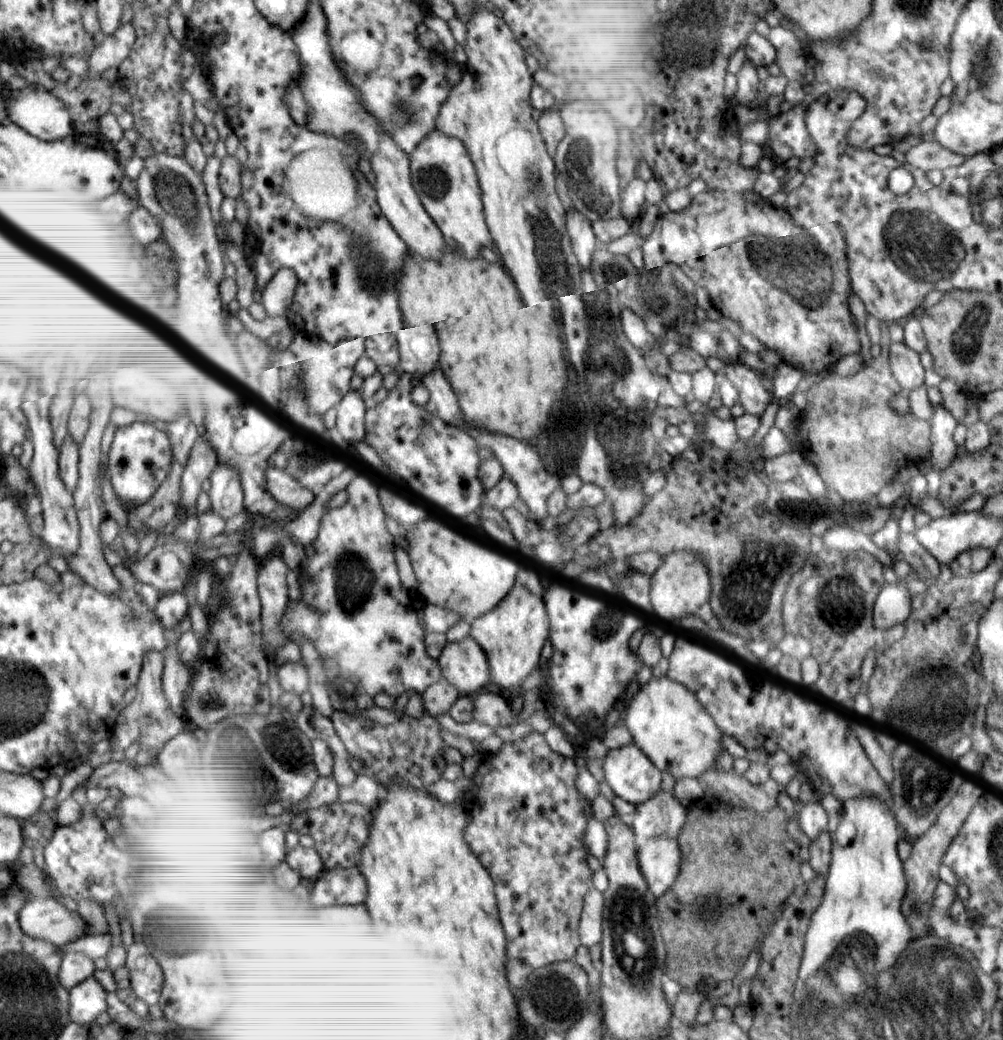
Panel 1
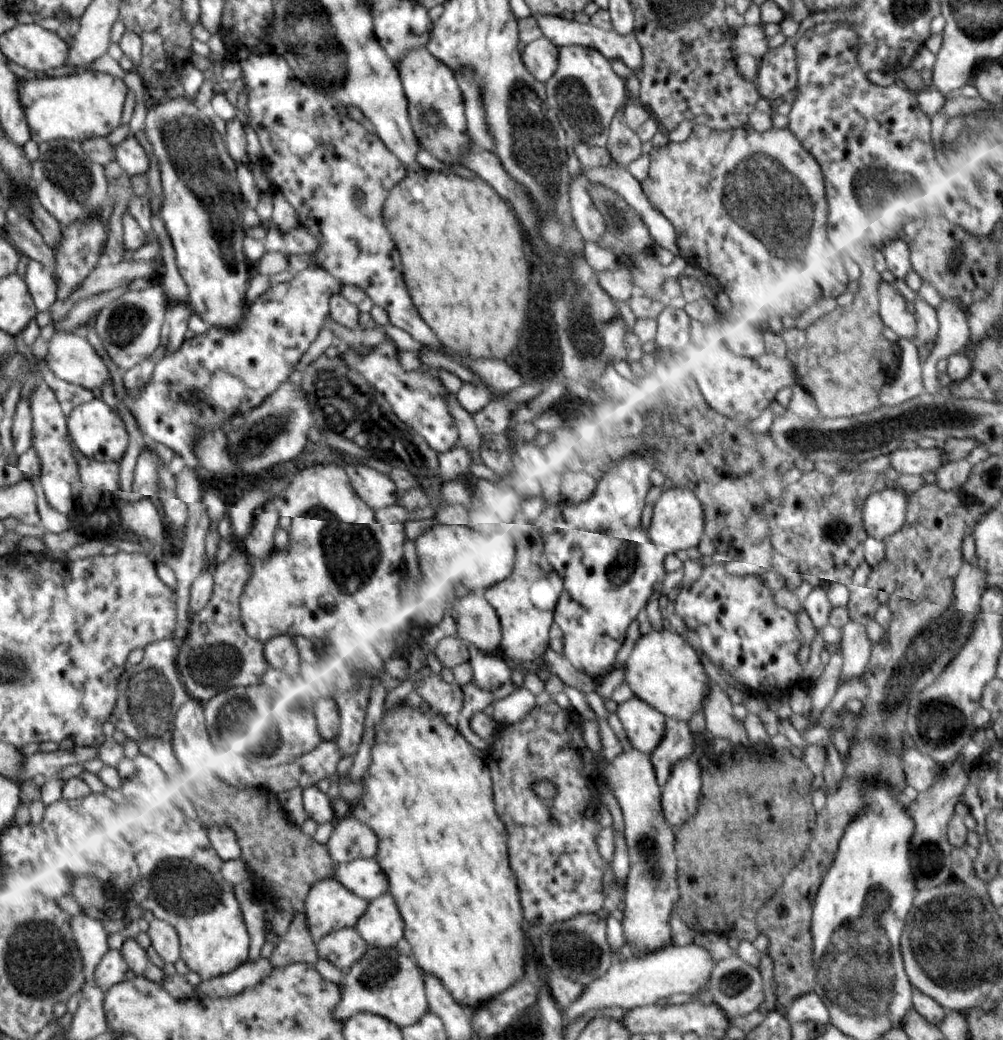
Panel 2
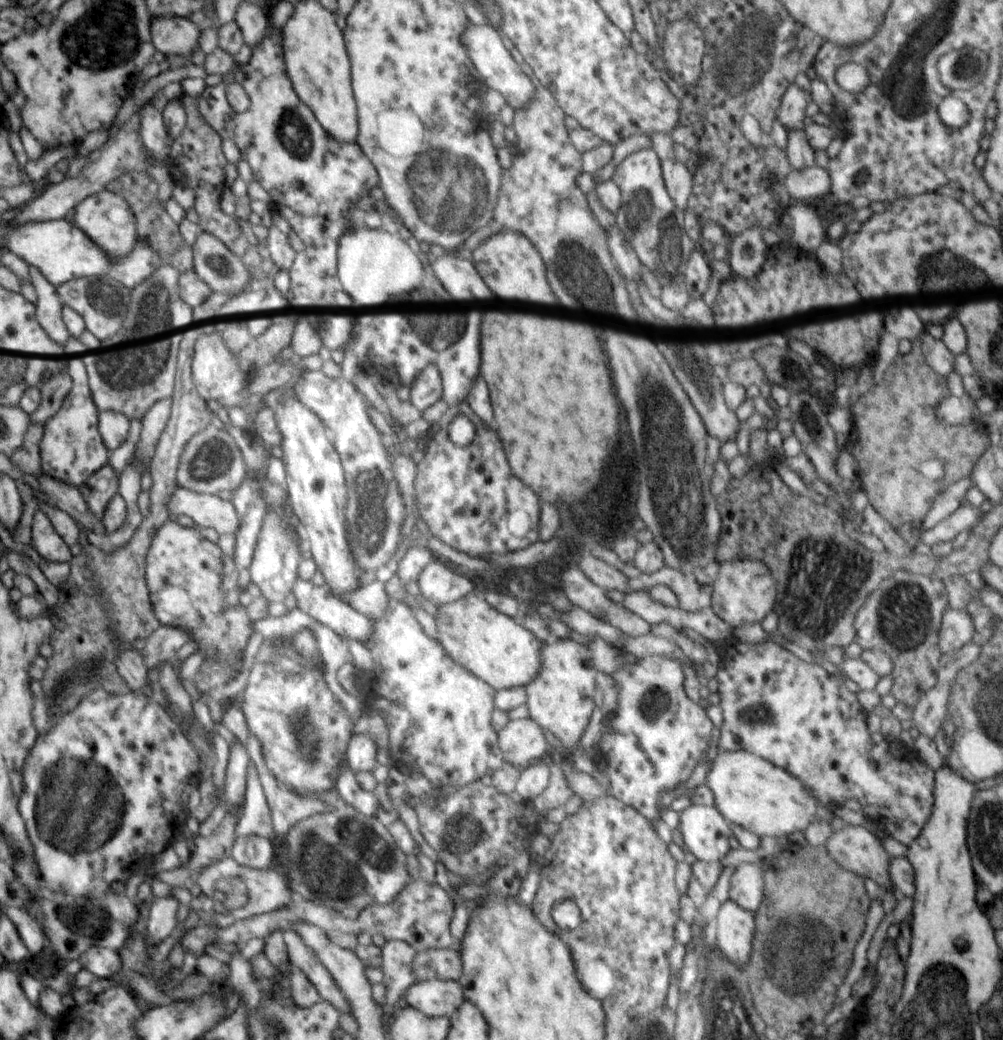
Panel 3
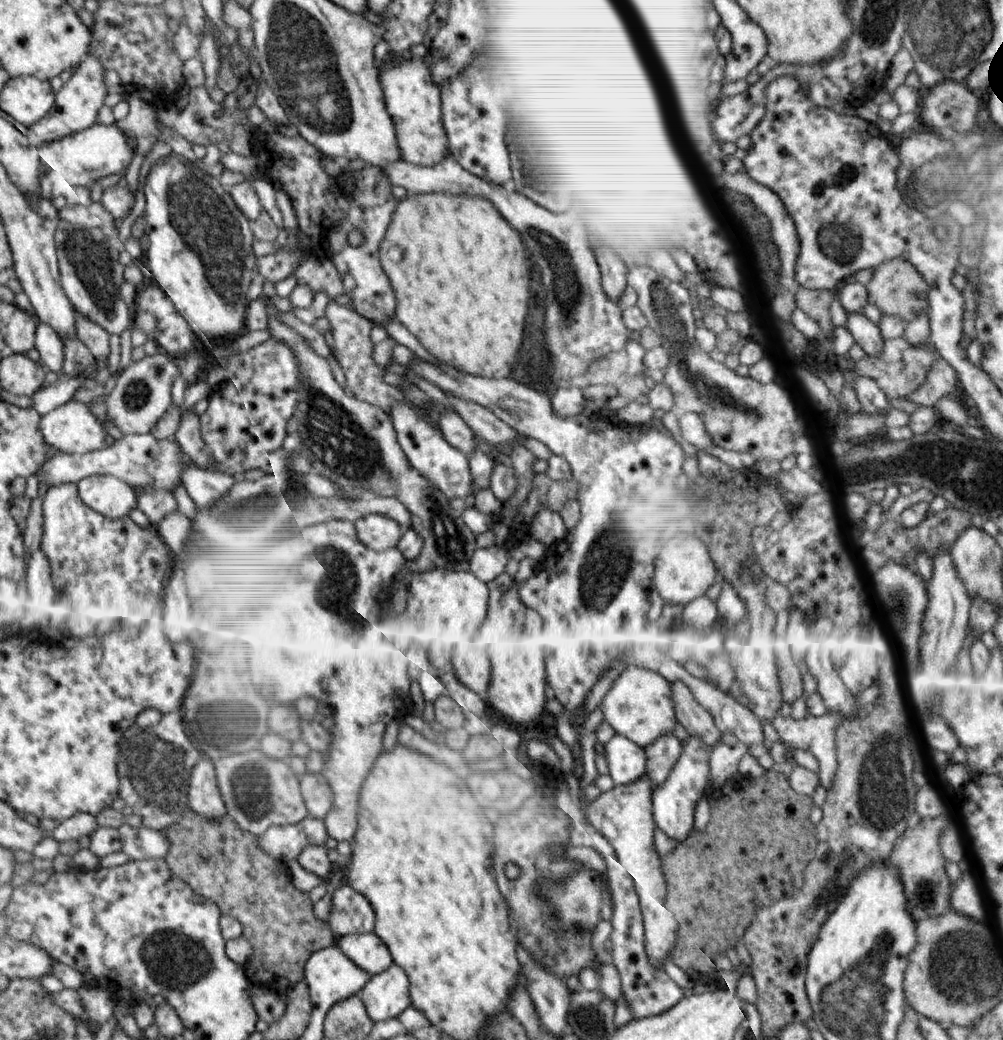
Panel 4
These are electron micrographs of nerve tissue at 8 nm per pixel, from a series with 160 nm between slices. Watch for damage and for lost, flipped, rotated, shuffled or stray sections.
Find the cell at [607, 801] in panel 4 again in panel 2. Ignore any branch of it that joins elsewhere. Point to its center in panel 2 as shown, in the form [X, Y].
[652, 891]

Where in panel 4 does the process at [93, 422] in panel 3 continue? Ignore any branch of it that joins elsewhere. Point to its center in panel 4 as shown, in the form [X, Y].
[19, 375]

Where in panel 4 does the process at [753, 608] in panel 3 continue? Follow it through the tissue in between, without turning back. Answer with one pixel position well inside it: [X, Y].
[683, 572]

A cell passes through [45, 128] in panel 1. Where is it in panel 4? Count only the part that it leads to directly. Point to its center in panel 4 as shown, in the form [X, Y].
[25, 99]

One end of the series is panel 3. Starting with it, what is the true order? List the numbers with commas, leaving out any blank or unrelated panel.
3, 1, 2, 4

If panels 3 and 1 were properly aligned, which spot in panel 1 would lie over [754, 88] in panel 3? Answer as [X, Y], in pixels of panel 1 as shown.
[721, 45]

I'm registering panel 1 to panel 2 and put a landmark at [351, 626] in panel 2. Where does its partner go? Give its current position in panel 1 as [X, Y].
[345, 652]

